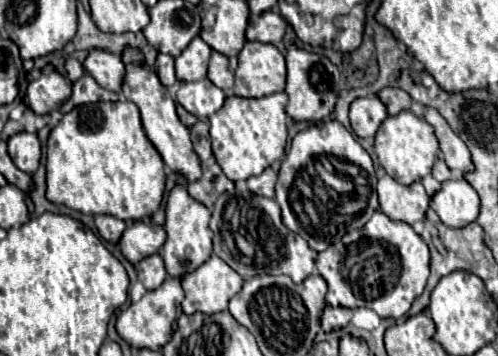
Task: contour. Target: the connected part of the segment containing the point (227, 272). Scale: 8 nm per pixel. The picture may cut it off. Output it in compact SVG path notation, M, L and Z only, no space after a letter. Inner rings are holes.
M210 255L210 259L206 263L202 263L196 271L182 277L182 287L186 293L186 299L182 301L182 311L188 315L192 315L196 311L208 313L208 315L224 311L228 307L230 295L236 295L242 289L242 283L244 283L242 277L226 261L222 261L216 255Z

